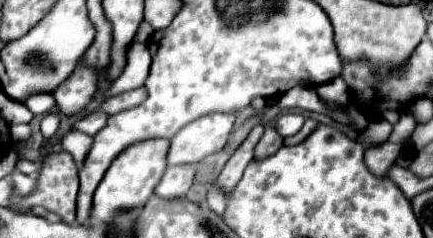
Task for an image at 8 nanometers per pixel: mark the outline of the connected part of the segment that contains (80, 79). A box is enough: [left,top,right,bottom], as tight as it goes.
[54,67,96,115]

